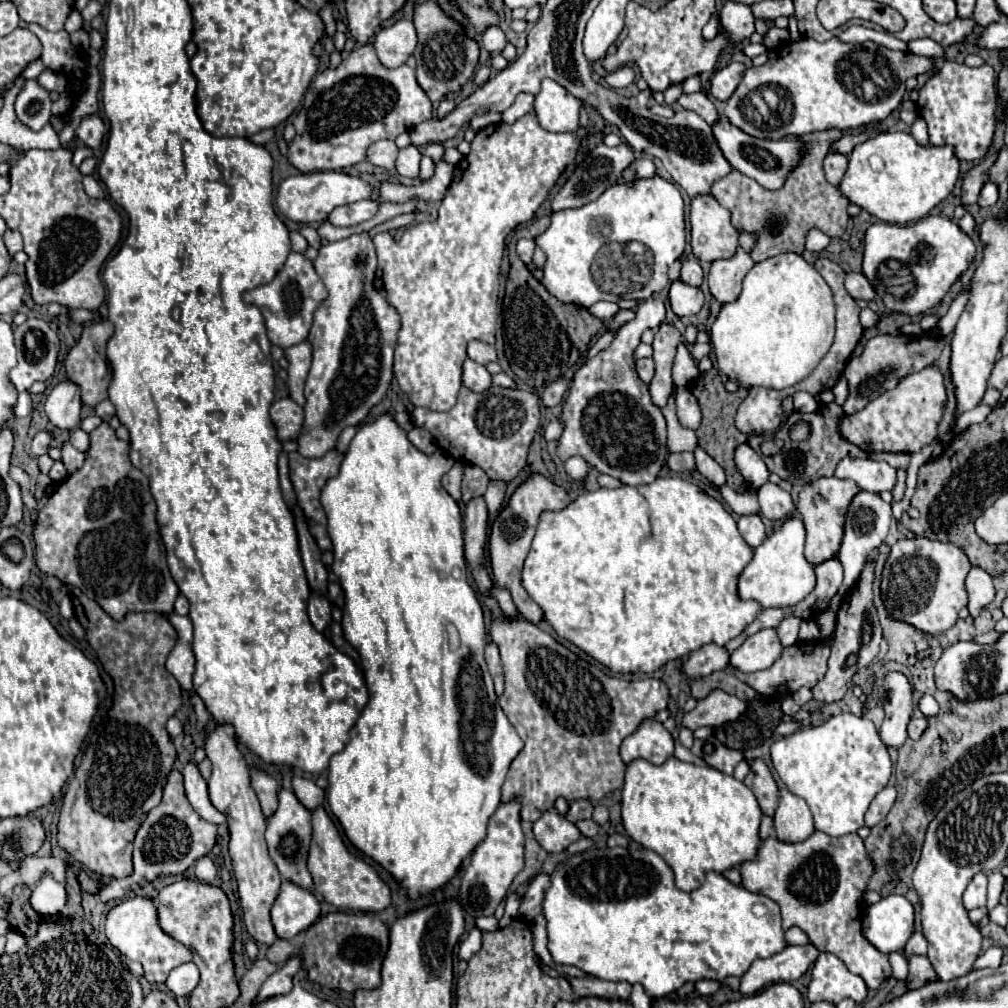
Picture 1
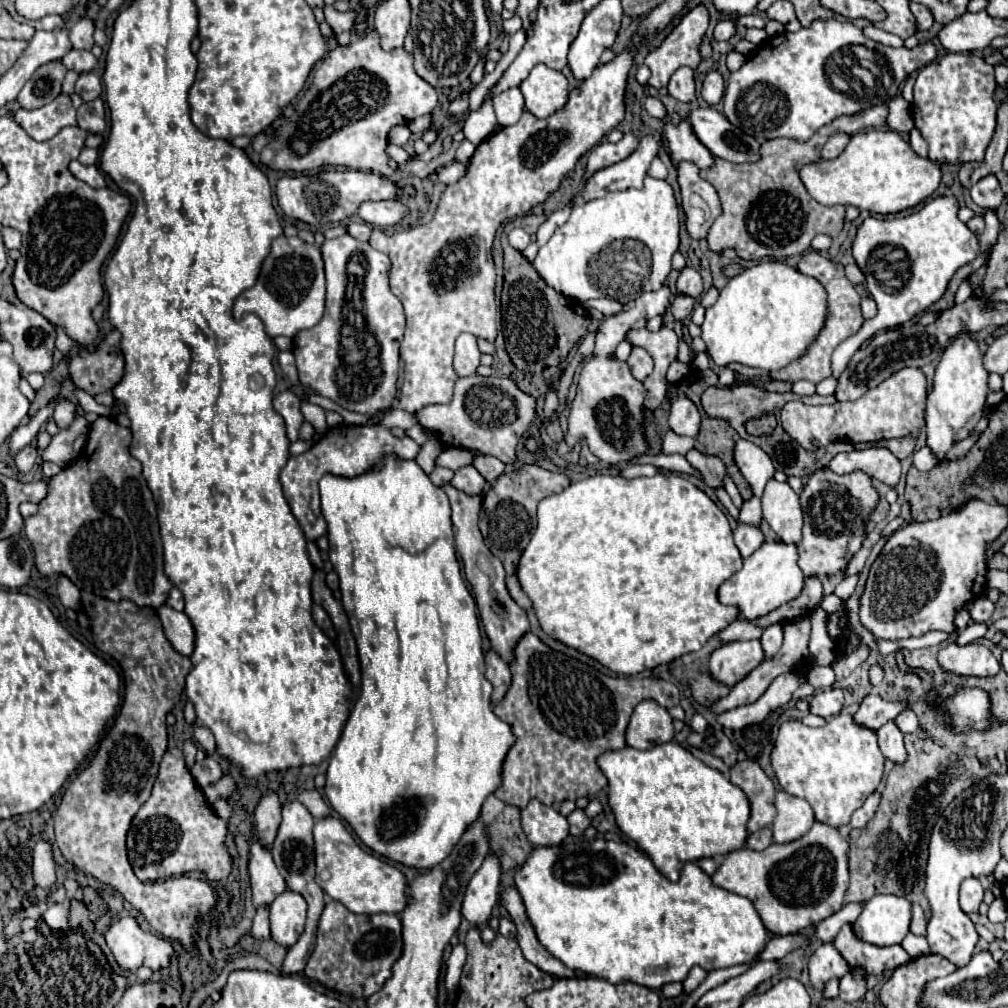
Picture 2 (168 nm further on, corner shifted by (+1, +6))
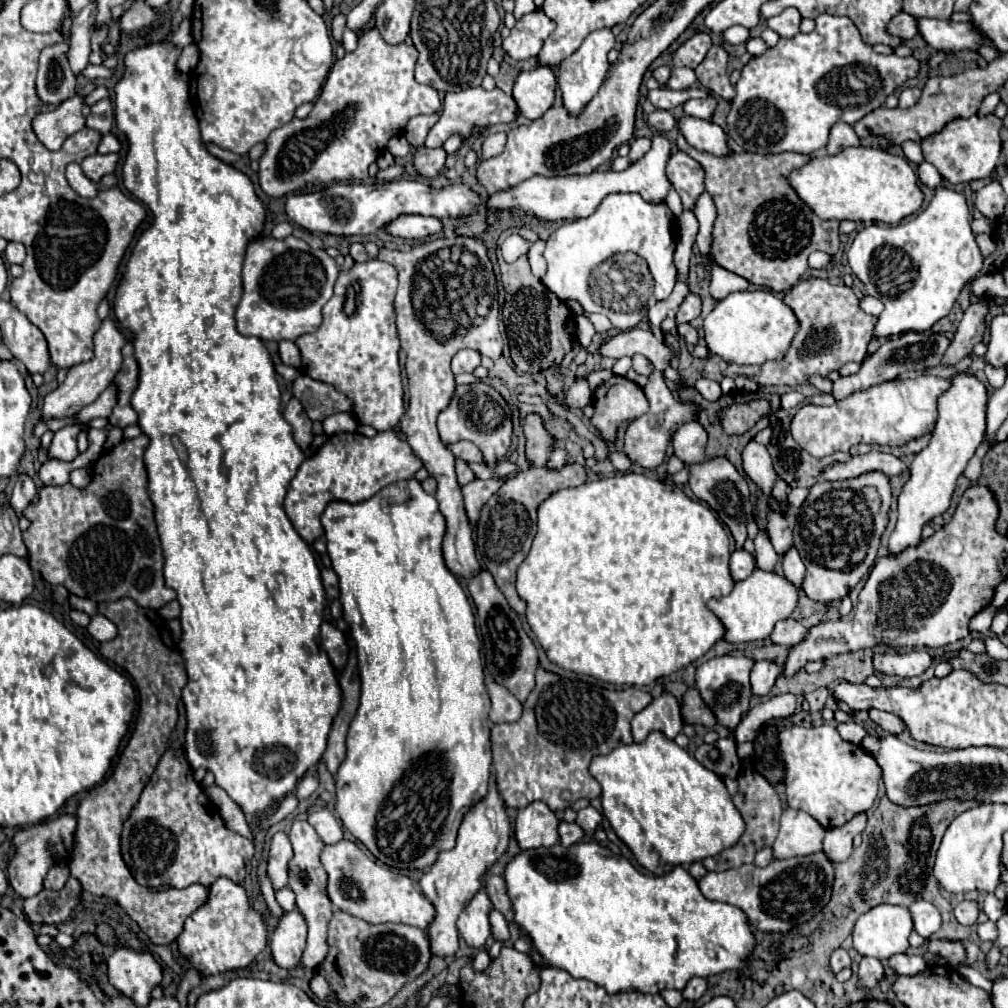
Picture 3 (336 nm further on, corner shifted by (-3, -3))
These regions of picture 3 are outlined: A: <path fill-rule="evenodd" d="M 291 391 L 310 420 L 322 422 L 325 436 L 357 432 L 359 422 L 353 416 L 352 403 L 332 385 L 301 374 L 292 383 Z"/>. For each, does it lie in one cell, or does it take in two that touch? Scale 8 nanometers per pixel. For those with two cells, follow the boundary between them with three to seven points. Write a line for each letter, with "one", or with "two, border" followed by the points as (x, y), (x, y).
A: two, border (351, 411), (341, 410), (334, 412), (322, 422)

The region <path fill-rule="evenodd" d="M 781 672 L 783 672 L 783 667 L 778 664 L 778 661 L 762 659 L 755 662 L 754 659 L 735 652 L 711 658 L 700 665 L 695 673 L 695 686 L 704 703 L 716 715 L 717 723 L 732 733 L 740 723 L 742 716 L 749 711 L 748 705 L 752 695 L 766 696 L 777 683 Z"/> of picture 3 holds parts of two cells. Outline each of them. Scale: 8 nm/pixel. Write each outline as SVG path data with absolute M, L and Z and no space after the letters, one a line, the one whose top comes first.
M740 652L721 655L708 660L696 670L695 686L702 696L704 703L716 715L717 723L734 732L742 716L749 711L748 705L753 695L750 673L754 667L754 659L745 657Z
M770 659L756 661L750 673L753 694L766 696L777 683L781 672L783 672L783 667L778 664L778 661Z

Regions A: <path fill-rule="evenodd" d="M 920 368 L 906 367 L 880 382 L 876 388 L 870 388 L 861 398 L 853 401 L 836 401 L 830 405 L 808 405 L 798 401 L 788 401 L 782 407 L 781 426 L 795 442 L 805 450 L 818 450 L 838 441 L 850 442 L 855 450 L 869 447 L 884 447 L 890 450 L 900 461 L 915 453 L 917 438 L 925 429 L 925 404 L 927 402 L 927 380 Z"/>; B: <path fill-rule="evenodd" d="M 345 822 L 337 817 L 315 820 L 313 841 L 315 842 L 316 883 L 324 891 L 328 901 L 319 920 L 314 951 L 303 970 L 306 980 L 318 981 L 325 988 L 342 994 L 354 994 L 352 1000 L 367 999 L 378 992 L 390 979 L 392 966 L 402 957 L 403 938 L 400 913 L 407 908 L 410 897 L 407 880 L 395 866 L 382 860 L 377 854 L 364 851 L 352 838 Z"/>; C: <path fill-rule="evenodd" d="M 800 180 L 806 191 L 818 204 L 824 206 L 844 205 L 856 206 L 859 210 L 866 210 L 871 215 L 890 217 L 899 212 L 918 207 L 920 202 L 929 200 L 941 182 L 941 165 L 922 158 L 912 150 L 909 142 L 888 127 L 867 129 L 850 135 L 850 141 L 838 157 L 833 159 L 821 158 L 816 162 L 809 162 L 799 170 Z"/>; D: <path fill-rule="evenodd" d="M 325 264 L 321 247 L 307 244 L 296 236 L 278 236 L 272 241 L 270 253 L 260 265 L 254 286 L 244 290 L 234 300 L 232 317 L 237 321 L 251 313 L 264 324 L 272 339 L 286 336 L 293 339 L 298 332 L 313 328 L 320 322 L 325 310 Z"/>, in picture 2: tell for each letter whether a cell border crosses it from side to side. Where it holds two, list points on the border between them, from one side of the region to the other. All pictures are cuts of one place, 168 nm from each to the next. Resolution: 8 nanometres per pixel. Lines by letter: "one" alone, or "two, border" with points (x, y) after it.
A: two, border (915, 439), (905, 435), (852, 444)
B: two, border (328, 900), (340, 901), (354, 913), (385, 912), (399, 914)
C: one
D: one

